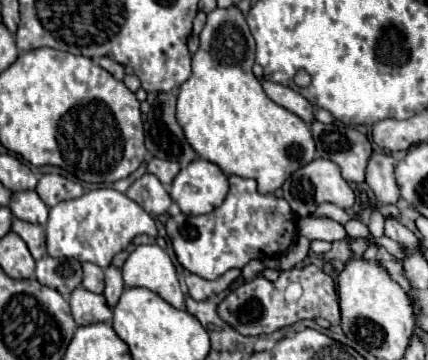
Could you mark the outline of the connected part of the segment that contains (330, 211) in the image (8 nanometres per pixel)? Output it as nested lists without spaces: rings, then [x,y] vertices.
[[[321,204],[321,206],[317,208],[317,212],[315,212],[315,214],[321,214],[321,216],[329,216],[329,218],[333,218],[333,220],[341,222],[341,224],[345,224],[345,222],[349,220],[349,214],[347,214],[343,208],[335,206],[335,204]]]

